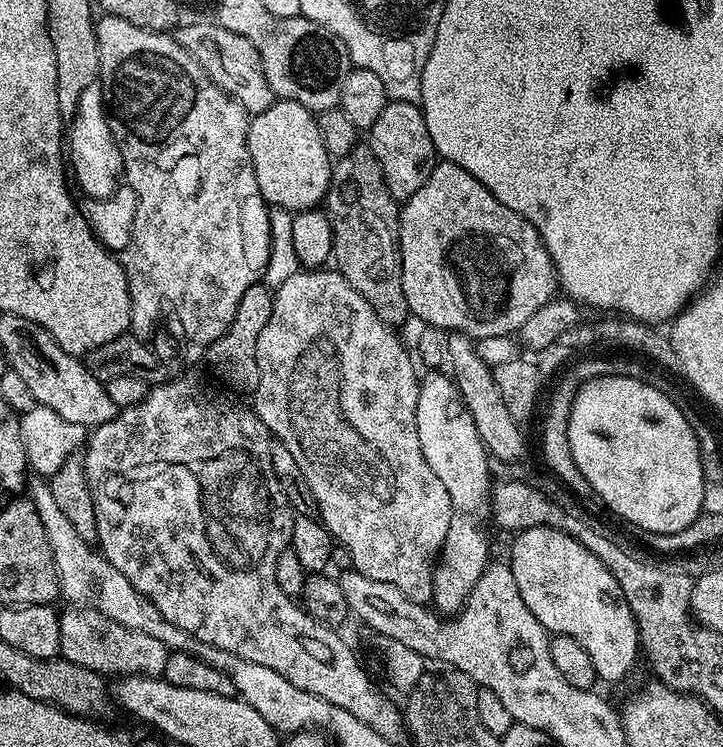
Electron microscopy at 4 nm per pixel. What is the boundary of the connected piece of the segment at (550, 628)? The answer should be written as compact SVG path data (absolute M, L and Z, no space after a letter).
M556 526L525 528L515 537L512 544L512 560L510 567L514 574L514 582L518 582L518 594L522 594L522 602L538 618L538 622L550 634L569 636L582 642L582 650L590 654L594 662L594 670L601 681L620 680L632 668L636 660L636 652L641 651L640 635L636 629L636 619L610 570L598 562L586 546L582 546L573 536Z

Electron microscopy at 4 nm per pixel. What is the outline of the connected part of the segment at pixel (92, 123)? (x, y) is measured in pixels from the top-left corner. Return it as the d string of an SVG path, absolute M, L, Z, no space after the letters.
M99 79L90 82L85 92L79 99L76 107L75 118L70 122L68 128L68 164L74 182L80 186L87 199L104 199L110 197L119 187L124 163L122 162L121 150L118 148L117 140L110 130L107 109L104 103L104 87Z

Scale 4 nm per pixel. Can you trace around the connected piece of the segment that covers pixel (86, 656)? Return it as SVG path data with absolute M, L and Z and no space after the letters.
M65 607L60 612L60 656L105 678L126 676L163 677L169 648L162 646L158 638L118 626L114 618L98 614L93 608Z

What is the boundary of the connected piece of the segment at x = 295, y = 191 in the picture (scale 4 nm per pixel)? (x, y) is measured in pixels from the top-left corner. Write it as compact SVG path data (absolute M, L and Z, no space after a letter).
M273 99L270 107L251 117L248 149L265 204L287 208L295 214L317 207L327 197L334 160L326 150L326 142L322 142L316 116L306 106L293 100Z

